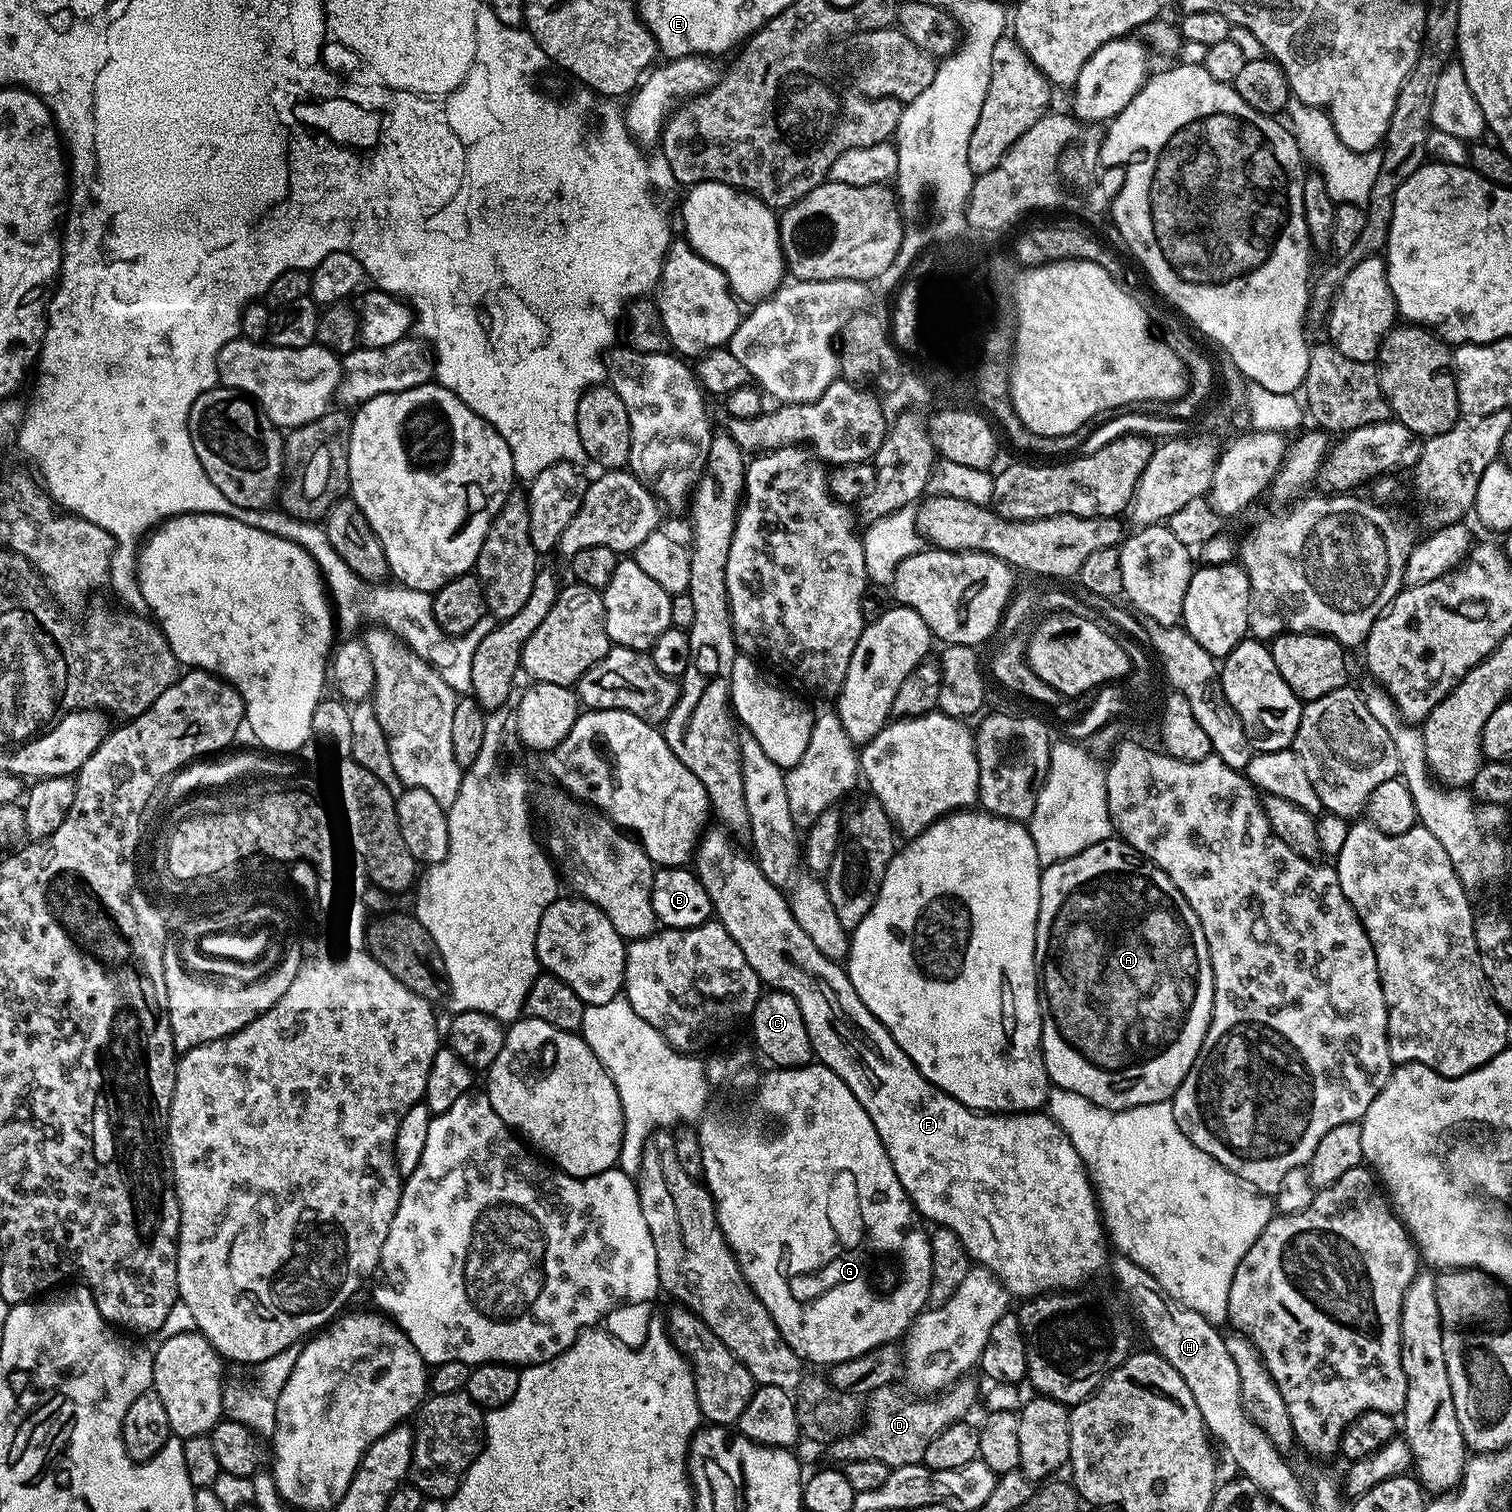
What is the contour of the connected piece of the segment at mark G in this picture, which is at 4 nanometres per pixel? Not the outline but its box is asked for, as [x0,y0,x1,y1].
[696,1062,932,1366]

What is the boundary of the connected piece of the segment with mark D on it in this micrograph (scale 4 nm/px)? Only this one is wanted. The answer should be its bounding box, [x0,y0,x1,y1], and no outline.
[827,1378,976,1470]

